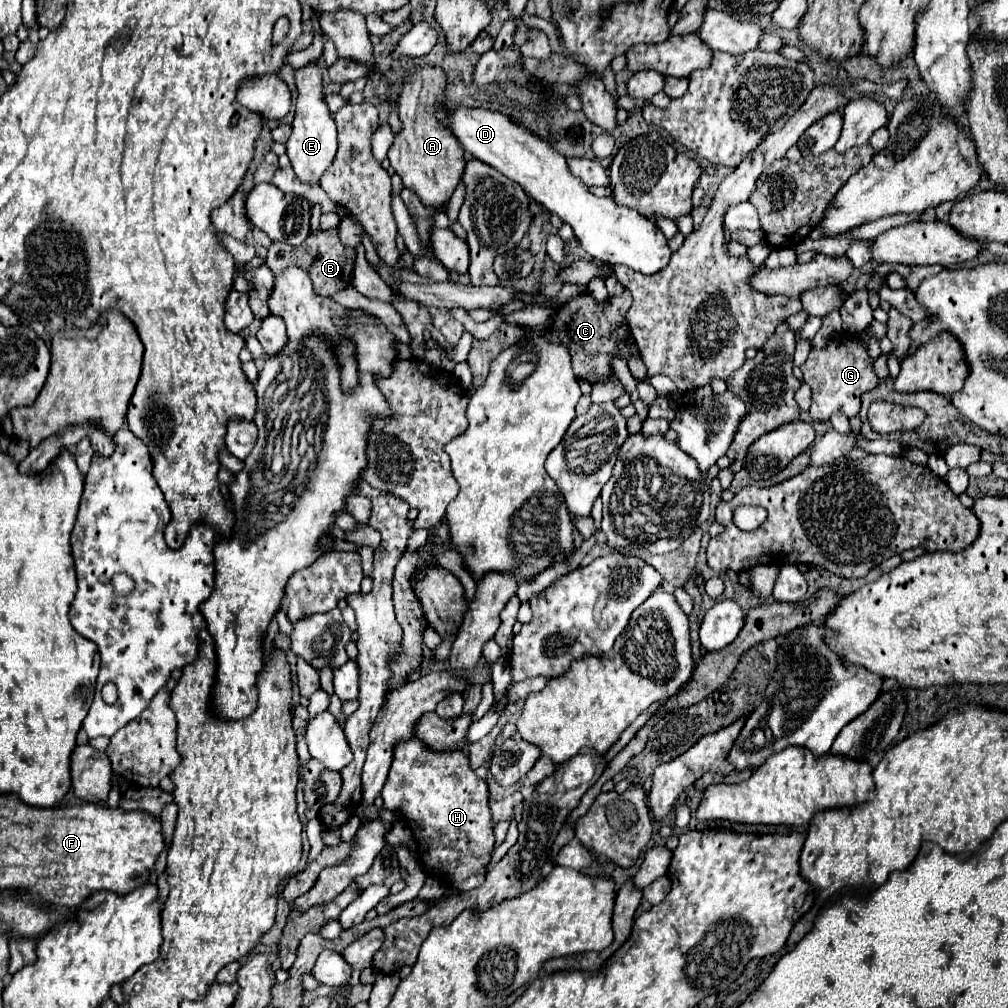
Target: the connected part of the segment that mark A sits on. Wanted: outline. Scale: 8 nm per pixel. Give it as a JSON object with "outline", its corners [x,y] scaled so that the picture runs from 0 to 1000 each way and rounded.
{"outline":[[[413,65],[407,79],[403,81],[401,89],[395,93],[397,109],[395,115],[401,123],[399,131],[393,135],[385,159],[391,171],[399,177],[401,185],[409,188],[417,200],[425,206],[438,208],[448,190],[452,188],[458,171],[460,171],[460,149],[456,147],[454,139],[448,131],[433,119],[431,107],[440,101],[440,71],[437,65]]]}

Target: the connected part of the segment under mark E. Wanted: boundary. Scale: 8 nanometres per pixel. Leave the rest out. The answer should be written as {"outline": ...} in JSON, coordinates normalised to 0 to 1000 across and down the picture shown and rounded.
{"outline":[[[306,63],[298,69],[294,69],[294,87],[296,87],[296,101],[294,101],[294,115],[290,121],[290,135],[284,141],[286,155],[290,159],[290,167],[294,175],[302,183],[317,183],[319,173],[329,165],[329,159],[333,155],[333,123],[329,119],[329,113],[321,101],[319,93],[319,75],[317,67],[313,63]]]}

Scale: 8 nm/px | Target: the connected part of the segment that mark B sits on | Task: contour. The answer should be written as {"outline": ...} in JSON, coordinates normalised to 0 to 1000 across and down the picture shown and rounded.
{"outline":[[[333,226],[319,230],[315,228],[313,232],[308,232],[300,244],[286,244],[284,240],[272,240],[266,248],[264,254],[264,264],[276,274],[280,272],[286,264],[296,264],[306,270],[308,278],[312,280],[312,288],[317,294],[331,294],[333,290],[341,288],[349,280],[349,266],[351,266],[351,248],[341,248],[333,236]]]}

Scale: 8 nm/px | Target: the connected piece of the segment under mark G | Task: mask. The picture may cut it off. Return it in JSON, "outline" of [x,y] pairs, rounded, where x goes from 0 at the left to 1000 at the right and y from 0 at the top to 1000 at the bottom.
{"outline":[[[831,331],[825,339],[821,339],[815,347],[806,347],[802,357],[794,363],[798,371],[798,379],[806,385],[806,405],[804,413],[812,419],[821,419],[823,411],[835,409],[841,415],[853,409],[853,395],[855,391],[867,387],[871,383],[871,375],[865,369],[865,359],[861,355],[859,345],[849,339],[843,331]]]}

